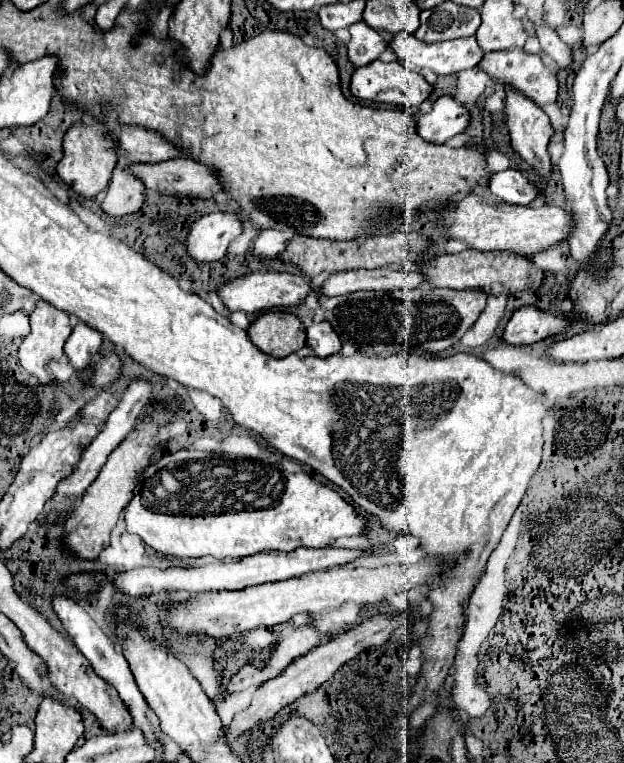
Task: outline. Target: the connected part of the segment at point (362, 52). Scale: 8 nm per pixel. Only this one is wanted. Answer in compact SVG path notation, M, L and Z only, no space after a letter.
M358 21L350 27L350 43L348 43L348 59L354 67L368 65L378 59L378 55L388 47L388 39L384 33L374 31L368 23Z

